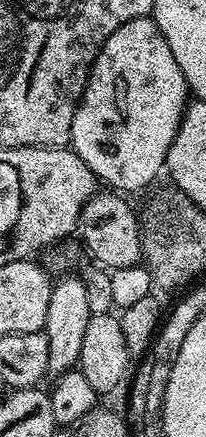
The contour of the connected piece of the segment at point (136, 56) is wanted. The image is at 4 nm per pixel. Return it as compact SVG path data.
M134 18L110 35L95 58L86 89L75 107L71 149L78 153L100 182L106 182L106 186L121 193L139 191L166 166L169 145L176 137L188 101L189 92L184 74L178 68L172 50L154 18Z

